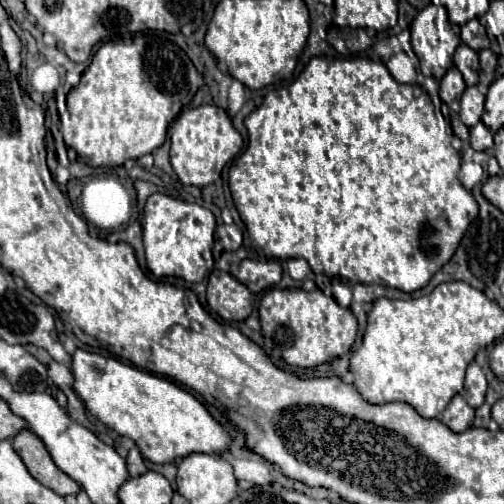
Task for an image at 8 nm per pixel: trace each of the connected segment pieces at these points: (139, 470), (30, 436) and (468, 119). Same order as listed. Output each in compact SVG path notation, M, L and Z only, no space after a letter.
M133 447L129 451L129 455L127 455L127 469L129 469L129 475L131 477L139 477L139 475L143 475L147 471L145 459L141 457L141 453L139 453L137 447Z
M23 429L19 435L13 437L11 443L17 455L23 459L27 471L41 485L49 487L51 491L55 491L61 497L77 495L81 491L81 487L53 463L47 447L31 429Z
M471 85L465 89L465 93L461 95L461 121L467 125L467 127L473 127L481 121L481 115L483 115L483 103L485 103L485 95L477 89L477 85Z

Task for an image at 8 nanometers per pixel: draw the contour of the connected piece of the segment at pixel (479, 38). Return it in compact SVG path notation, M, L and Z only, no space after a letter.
M471 19L461 27L461 41L473 47L475 51L489 47L489 37L485 33L485 27L479 23L479 19Z

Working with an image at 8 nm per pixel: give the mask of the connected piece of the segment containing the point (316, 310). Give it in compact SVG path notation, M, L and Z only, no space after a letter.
M279 287L269 289L259 303L259 321L261 321L261 333L267 339L273 339L283 359L293 367L317 367L335 357L341 357L351 349L357 335L357 319L351 313L351 309L339 307L339 303L333 297L327 297L321 289L313 289L313 291L303 291L303 289L291 291Z

